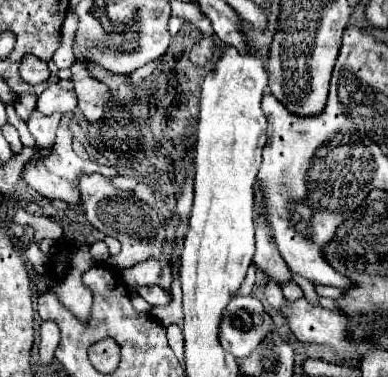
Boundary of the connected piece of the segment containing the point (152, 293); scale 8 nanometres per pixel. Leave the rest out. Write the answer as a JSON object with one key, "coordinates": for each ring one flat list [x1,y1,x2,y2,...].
{"coordinates":[[145,286,145,288,131,288,131,292,139,292,151,306,167,306,171,302,171,294,161,286]]}

